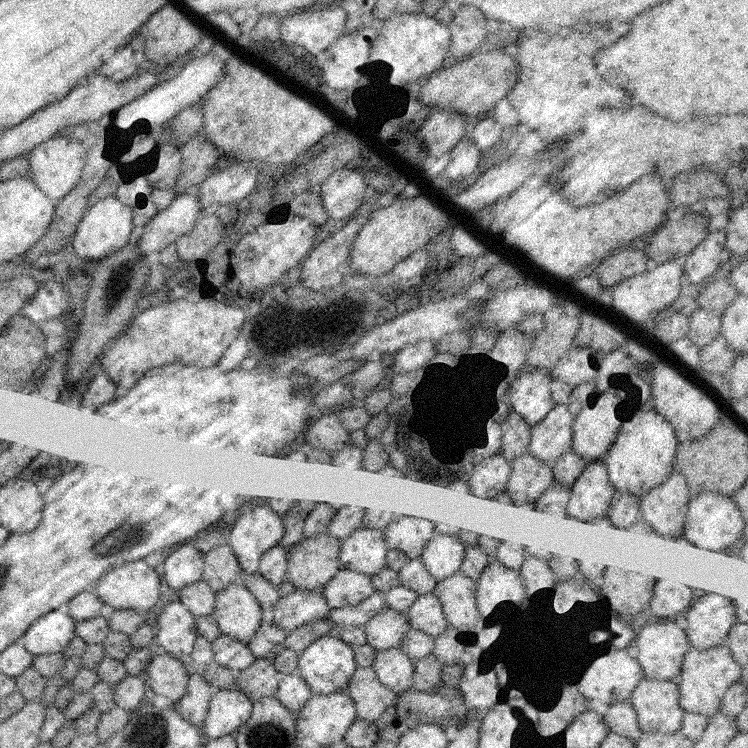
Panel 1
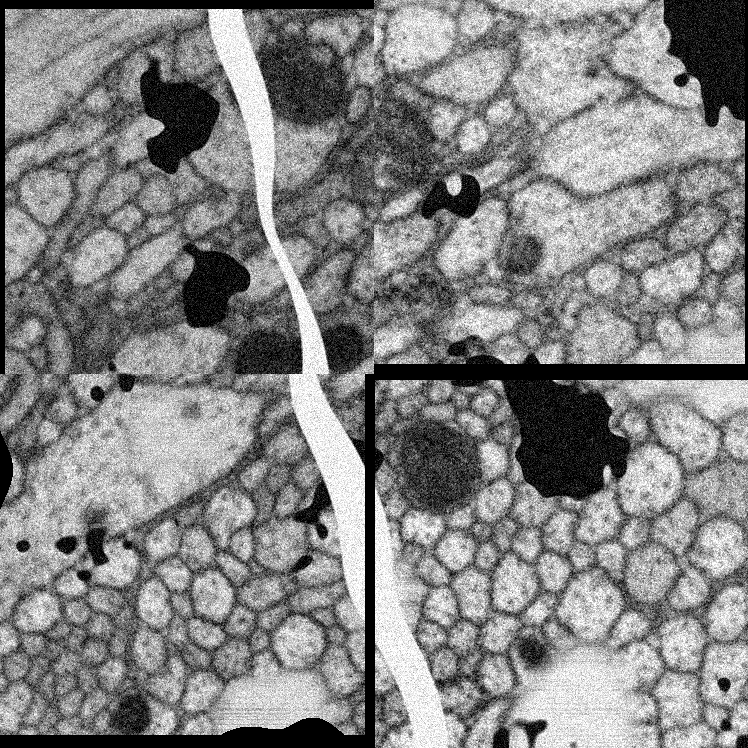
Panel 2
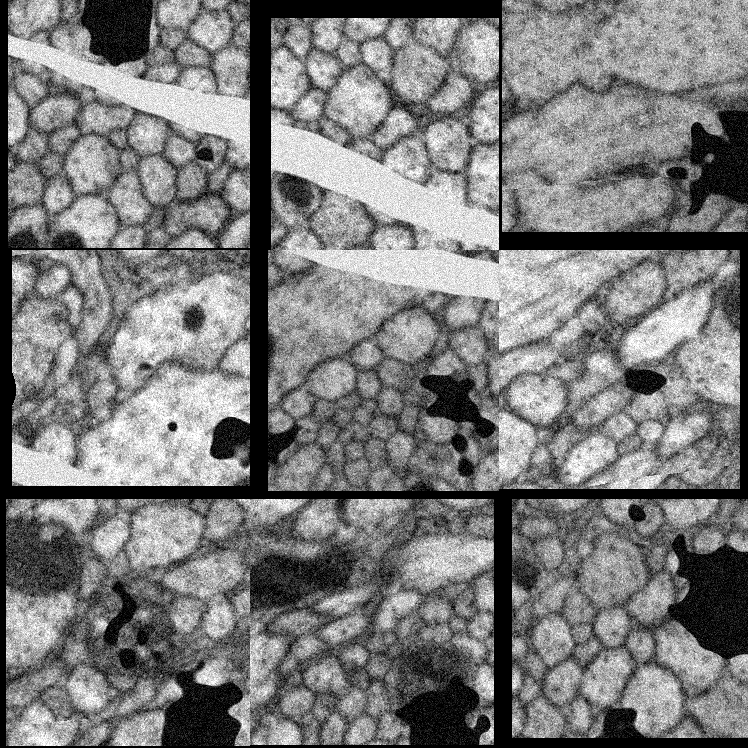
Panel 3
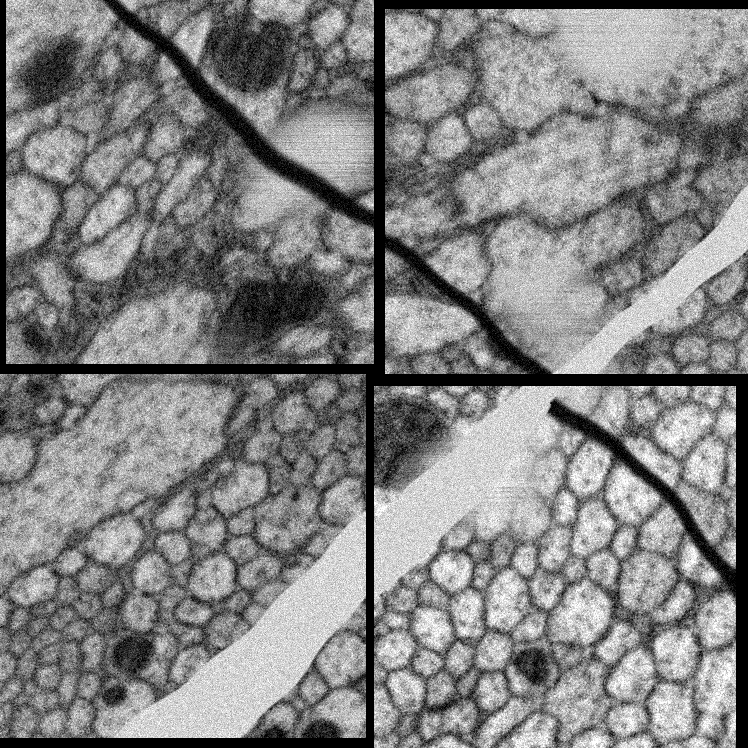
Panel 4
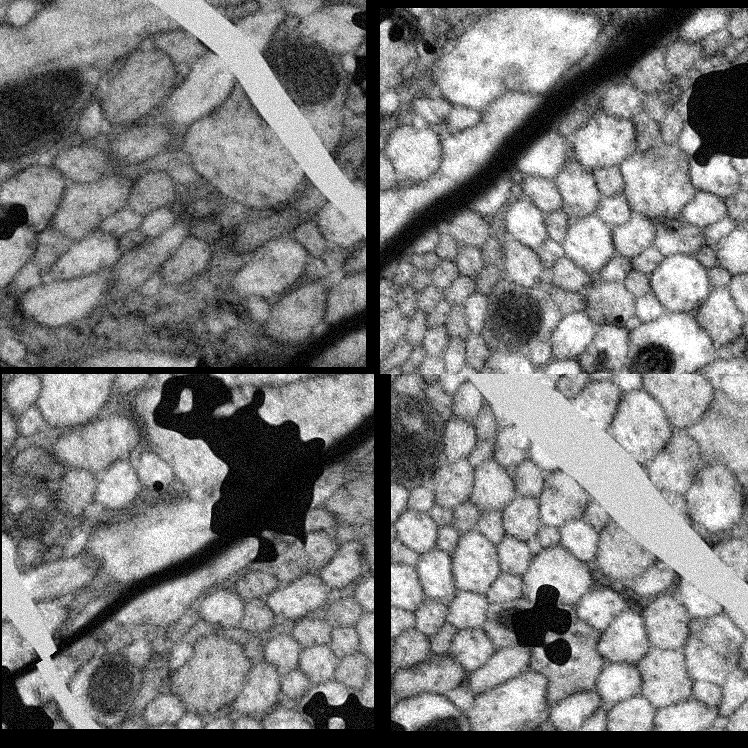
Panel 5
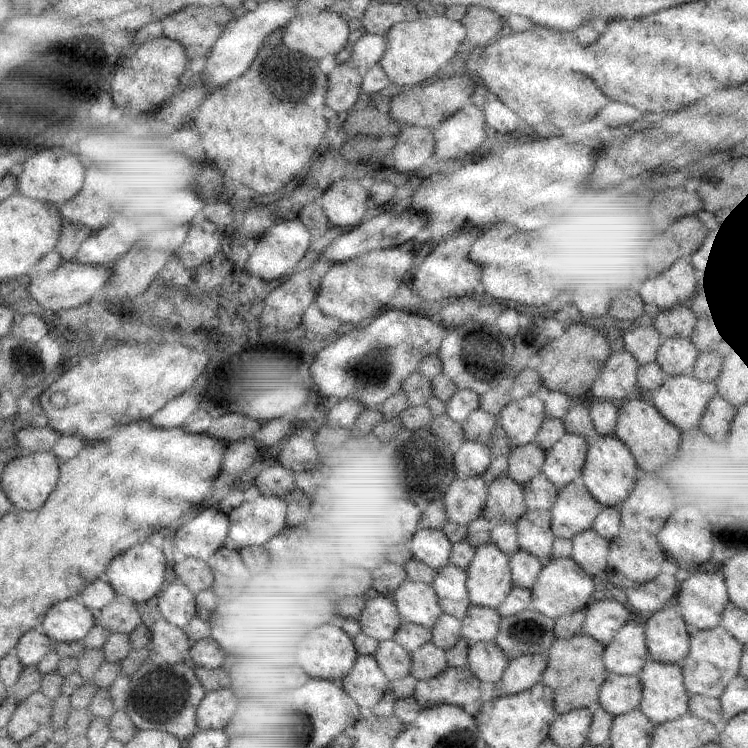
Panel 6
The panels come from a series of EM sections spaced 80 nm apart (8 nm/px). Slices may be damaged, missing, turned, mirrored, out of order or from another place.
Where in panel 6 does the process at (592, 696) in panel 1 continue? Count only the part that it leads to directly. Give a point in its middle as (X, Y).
(624, 654)

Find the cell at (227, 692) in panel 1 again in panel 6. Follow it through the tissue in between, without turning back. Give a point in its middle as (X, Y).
(217, 707)

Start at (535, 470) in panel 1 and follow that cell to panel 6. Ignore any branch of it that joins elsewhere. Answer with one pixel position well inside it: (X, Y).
(505, 503)

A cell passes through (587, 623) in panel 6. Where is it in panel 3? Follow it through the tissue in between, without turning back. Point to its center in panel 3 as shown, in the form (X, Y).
(399, 124)

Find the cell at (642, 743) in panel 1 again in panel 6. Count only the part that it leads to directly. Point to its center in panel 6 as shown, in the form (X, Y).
(672, 742)

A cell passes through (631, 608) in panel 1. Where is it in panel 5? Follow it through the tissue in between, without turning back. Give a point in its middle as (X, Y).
(627, 547)

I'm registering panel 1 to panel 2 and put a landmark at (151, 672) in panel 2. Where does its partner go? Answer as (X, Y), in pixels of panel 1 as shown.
(169, 694)

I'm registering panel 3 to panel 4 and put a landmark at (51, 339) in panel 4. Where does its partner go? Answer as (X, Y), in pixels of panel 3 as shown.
(78, 319)

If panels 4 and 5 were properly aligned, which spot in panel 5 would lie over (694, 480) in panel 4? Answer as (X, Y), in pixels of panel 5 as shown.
(730, 398)

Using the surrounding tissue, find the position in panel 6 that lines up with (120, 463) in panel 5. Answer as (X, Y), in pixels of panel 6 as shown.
(463, 114)

